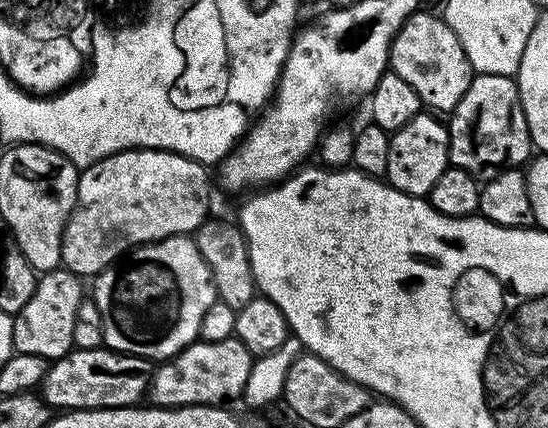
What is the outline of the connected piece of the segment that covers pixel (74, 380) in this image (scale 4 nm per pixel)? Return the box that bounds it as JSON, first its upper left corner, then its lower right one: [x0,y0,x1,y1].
[40,347,154,411]

